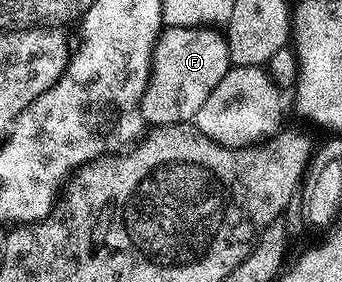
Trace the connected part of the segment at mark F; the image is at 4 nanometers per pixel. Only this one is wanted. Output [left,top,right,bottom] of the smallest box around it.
[141,27,231,126]

